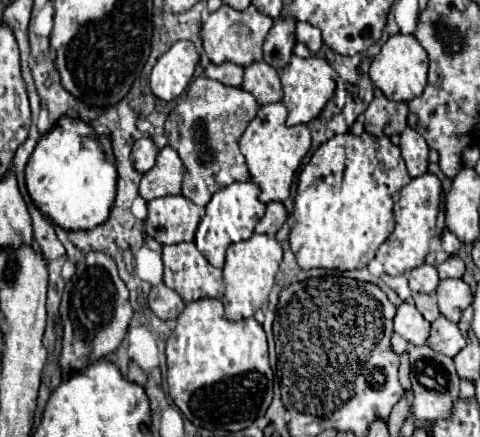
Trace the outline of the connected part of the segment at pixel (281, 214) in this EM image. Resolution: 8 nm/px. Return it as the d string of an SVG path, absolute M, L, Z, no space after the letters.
M271 201L271 203L267 203L267 213L265 213L265 217L257 223L255 233L265 233L265 235L275 237L275 233L283 227L285 219L287 219L285 205Z

